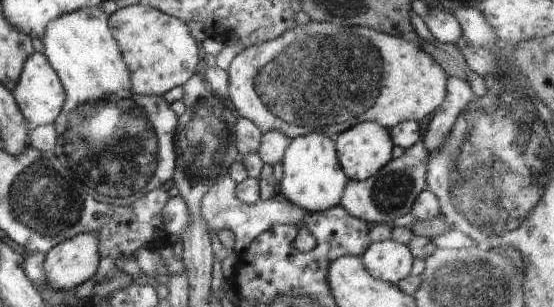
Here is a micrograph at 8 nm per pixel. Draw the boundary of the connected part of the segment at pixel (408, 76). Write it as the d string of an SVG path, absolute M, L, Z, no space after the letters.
M313 22L308 24L294 25L281 36L275 37L273 40L264 41L260 45L251 45L250 48L244 49L240 54L232 59L227 70L229 75L229 99L233 103L238 115L252 119L252 123L260 129L262 135L266 132L276 130L282 132L288 139L294 140L297 137L318 132L326 134L334 141L339 133L354 127L357 123L365 121L375 121L383 125L386 129L394 127L397 123L414 120L422 121L426 115L430 115L432 111L438 109L438 106L444 101L447 88L447 73L436 64L434 59L430 57L422 48L415 43L404 41L401 37L396 37L368 26L341 26L332 22Z

